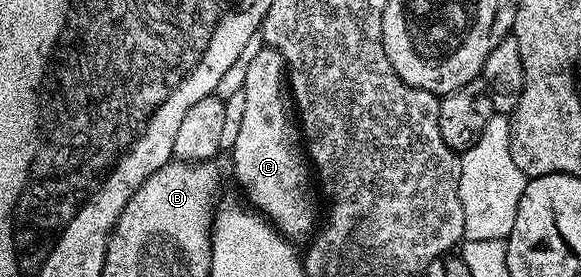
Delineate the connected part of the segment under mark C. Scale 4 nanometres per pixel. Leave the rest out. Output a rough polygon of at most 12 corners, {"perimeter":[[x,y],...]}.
{"perimeter":[[247,60],[241,196],[290,241],[316,229],[286,61]]}

